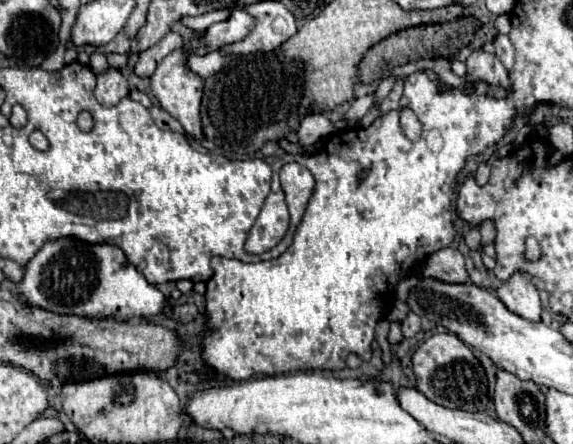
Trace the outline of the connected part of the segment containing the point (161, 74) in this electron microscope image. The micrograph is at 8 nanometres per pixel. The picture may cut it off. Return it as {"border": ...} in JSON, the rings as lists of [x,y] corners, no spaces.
{"border":[[[177,48],[169,56],[165,56],[151,76],[151,92],[159,100],[161,108],[181,122],[181,126],[185,128],[189,136],[193,136],[195,140],[201,140],[203,132],[201,132],[199,106],[201,106],[201,96],[203,96],[203,78],[199,78],[195,72],[187,68],[187,56],[189,52],[185,48]]]}

